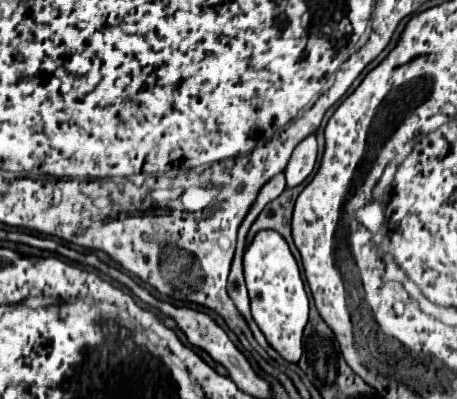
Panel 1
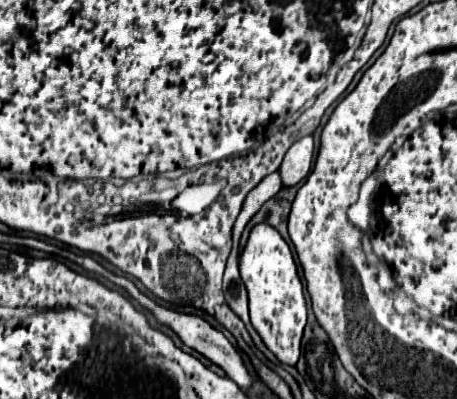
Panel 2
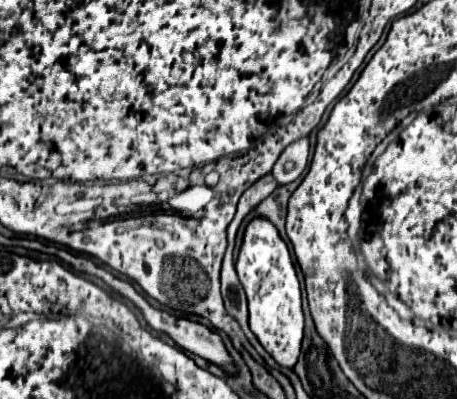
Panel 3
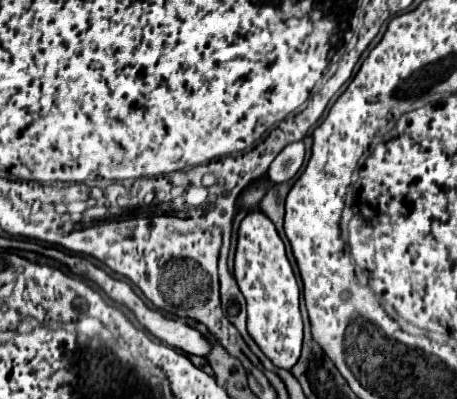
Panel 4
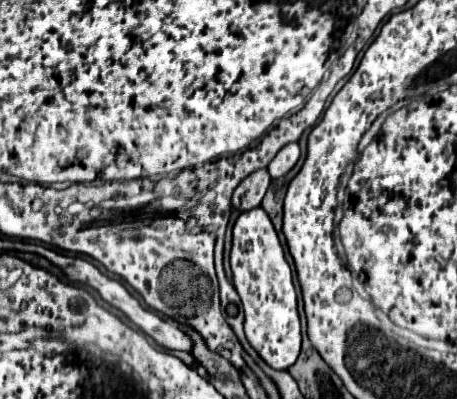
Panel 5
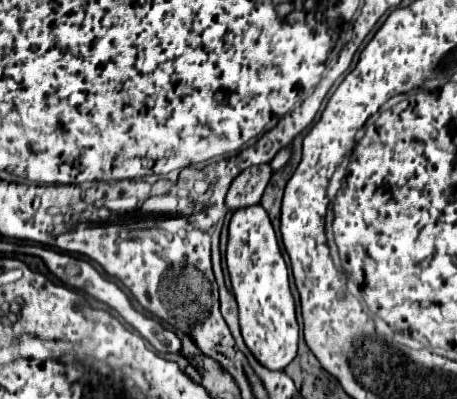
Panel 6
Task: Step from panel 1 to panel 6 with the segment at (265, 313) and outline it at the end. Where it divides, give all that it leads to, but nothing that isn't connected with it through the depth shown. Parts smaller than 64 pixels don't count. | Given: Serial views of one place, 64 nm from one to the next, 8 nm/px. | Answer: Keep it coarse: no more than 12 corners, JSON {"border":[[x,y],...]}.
{"border":[[266,210],[230,220],[226,262],[246,346],[298,354],[288,266]]}

